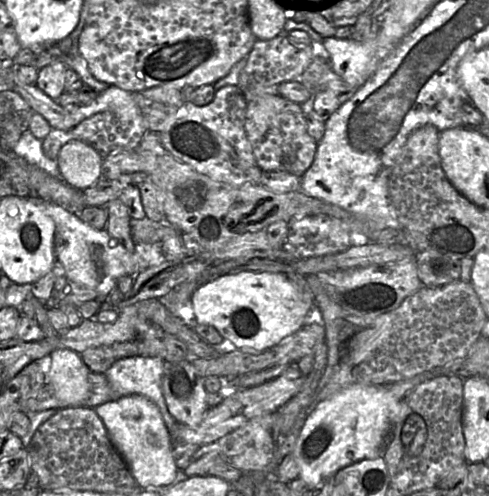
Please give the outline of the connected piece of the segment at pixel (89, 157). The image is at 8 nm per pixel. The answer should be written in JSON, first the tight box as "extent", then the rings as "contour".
{"extent":[57,140,102,190],"contour":[[[69,140],[62,146],[57,158],[61,177],[70,186],[84,190],[101,178],[102,158],[89,144]]]}

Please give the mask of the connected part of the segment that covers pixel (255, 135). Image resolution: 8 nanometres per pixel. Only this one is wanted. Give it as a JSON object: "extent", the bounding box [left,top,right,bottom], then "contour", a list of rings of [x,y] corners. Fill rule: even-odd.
{"extent":[245,94,318,177],"contour":[[[262,94],[247,101],[245,130],[262,171],[287,171],[298,177],[311,166],[318,142],[307,131],[302,105],[278,94]]]}

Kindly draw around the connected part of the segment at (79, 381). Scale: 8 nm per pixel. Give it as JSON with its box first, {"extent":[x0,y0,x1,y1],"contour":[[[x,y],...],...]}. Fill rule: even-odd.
{"extent":[49,348,91,408],"contour":[[[59,348],[51,354],[49,367],[49,383],[52,386],[54,396],[63,403],[63,408],[86,406],[89,396],[89,373],[91,370],[85,364],[80,353],[69,348]]]}

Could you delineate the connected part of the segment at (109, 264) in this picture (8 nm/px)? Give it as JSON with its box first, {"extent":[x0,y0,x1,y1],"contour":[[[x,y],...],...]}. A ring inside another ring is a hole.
{"extent":[29,195,145,298],"contour":[[[29,195],[36,200],[44,211],[54,220],[57,230],[57,259],[63,276],[94,290],[101,298],[107,298],[118,279],[134,275],[145,268],[143,259],[129,251],[105,229],[95,229],[82,221],[78,213],[72,213],[62,206]]]}

